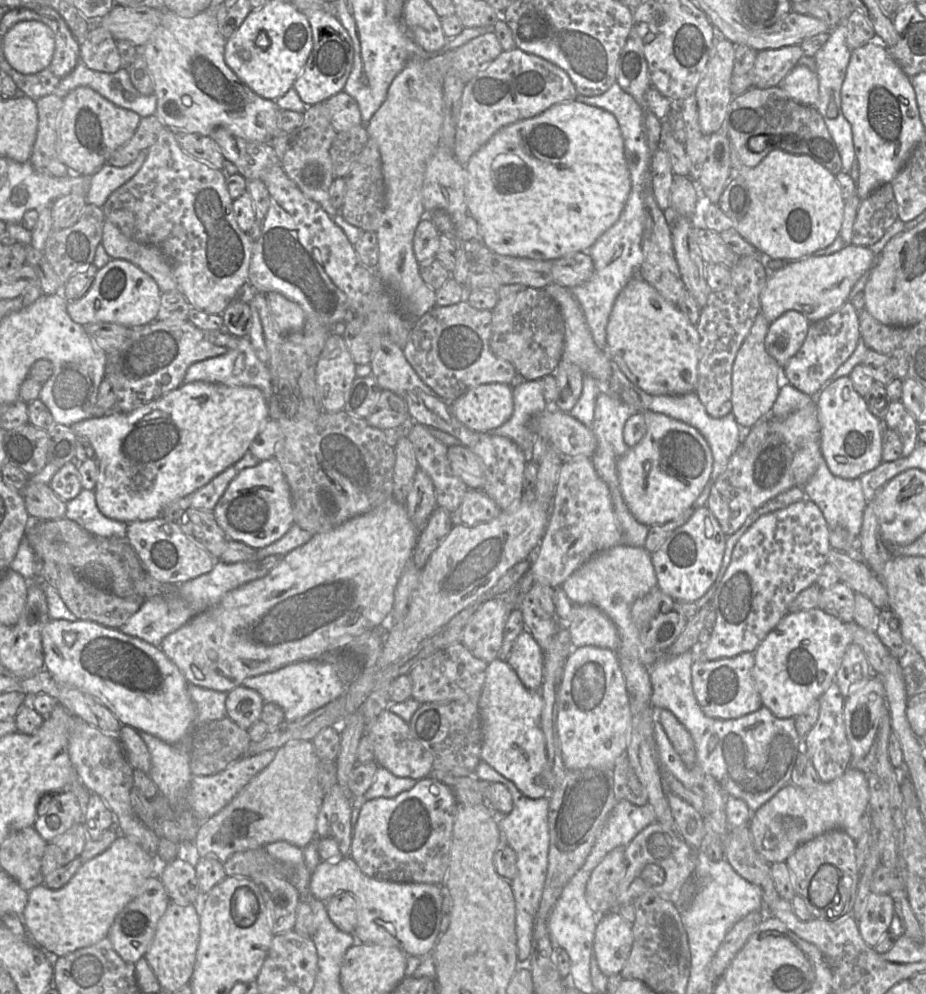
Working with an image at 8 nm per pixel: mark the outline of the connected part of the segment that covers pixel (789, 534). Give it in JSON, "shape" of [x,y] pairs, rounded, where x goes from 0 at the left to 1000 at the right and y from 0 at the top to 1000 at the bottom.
{"shape":[[[868,501],[849,511],[821,519],[798,541],[790,554],[788,566],[771,597],[768,610],[773,625],[762,649],[752,653],[752,663],[774,664],[813,656],[852,616],[852,610],[861,599],[879,589],[896,553],[895,529],[886,511]]]}

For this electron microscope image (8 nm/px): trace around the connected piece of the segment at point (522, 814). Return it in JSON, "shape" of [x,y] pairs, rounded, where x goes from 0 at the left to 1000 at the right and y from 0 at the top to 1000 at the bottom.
{"shape":[[[523,766],[516,768],[511,779],[521,786],[543,789],[553,802],[553,815],[545,821],[537,821],[537,829],[542,838],[544,848],[552,852],[558,861],[559,878],[551,889],[556,905],[558,963],[560,970],[567,971],[572,960],[575,935],[583,911],[592,875],[594,848],[592,830],[593,805],[592,802],[581,804],[568,802],[554,787],[544,783]]]}

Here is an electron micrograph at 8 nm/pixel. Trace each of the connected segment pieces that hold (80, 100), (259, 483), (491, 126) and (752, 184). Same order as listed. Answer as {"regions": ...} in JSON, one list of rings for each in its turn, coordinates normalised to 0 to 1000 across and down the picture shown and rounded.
{"regions":[[[[84,88],[69,98],[60,142],[63,157],[78,174],[99,177],[117,163],[124,151],[141,140],[151,120],[152,118],[147,113],[123,106],[98,89]]],[[[295,460],[257,474],[229,515],[246,542],[273,552],[303,542],[317,527],[317,519],[313,491],[300,464]]],[[[558,47],[543,50],[501,86],[489,156],[502,167],[540,129],[580,117],[599,105],[622,101],[623,97],[614,75],[599,64]]],[[[835,151],[806,176],[810,193],[807,214],[797,221],[767,204],[761,217],[763,229],[780,233],[794,230],[822,256],[855,263],[894,248],[907,236],[914,201],[903,176],[874,156]]]]}

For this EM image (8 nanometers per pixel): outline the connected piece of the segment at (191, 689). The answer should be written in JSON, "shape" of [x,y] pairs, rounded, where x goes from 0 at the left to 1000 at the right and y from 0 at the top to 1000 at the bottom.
{"shape":[[[203,687],[203,697],[212,712],[211,732],[230,724],[238,724],[245,720],[245,697],[218,692]]]}

